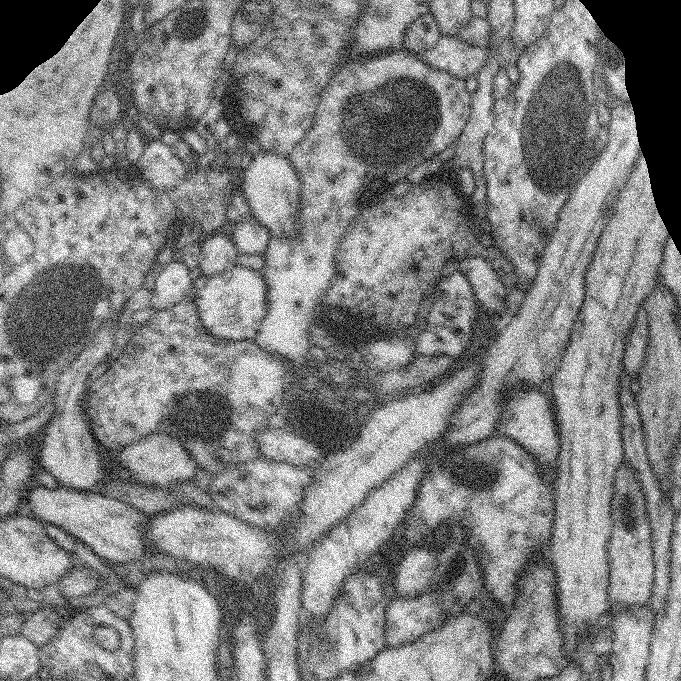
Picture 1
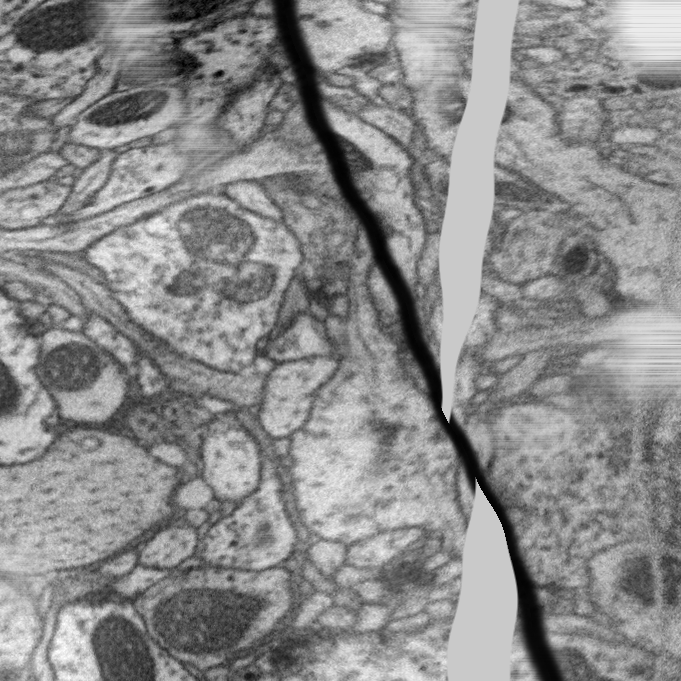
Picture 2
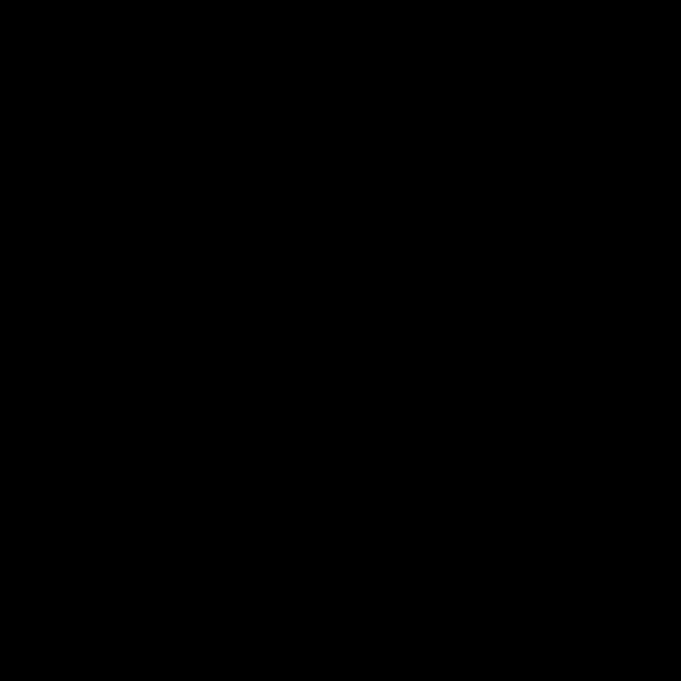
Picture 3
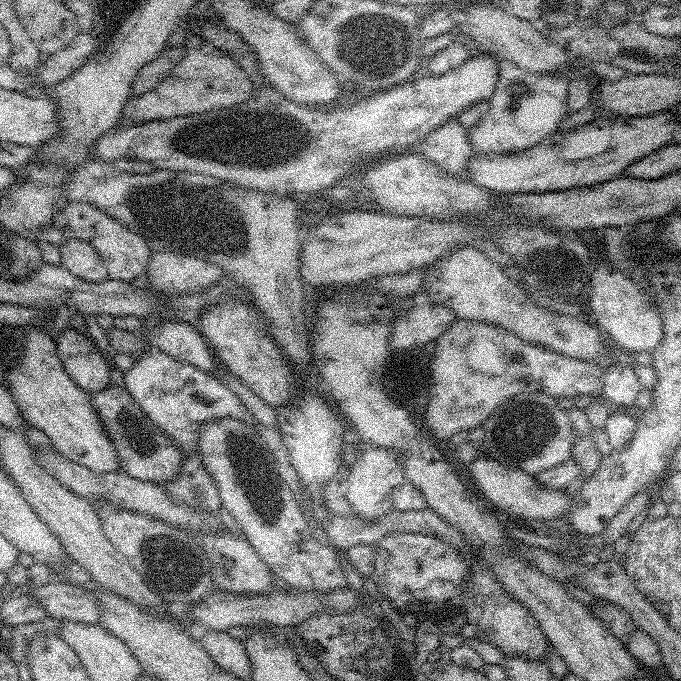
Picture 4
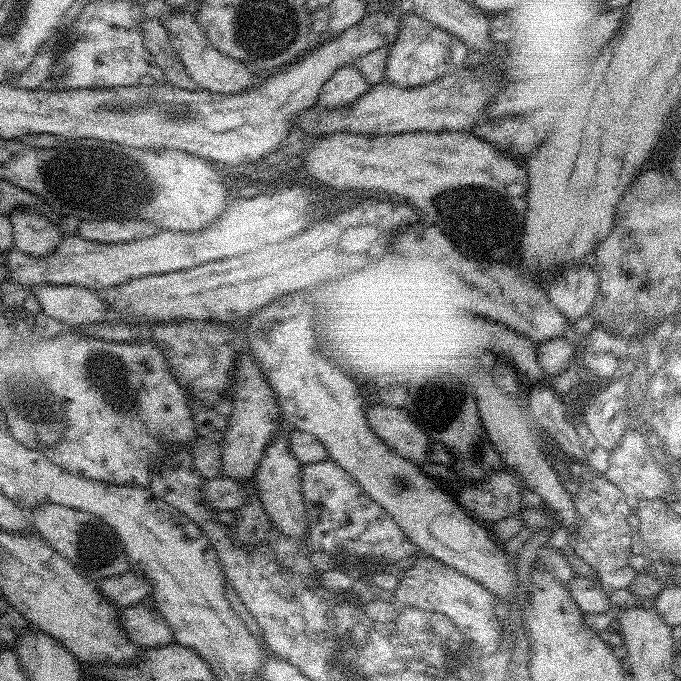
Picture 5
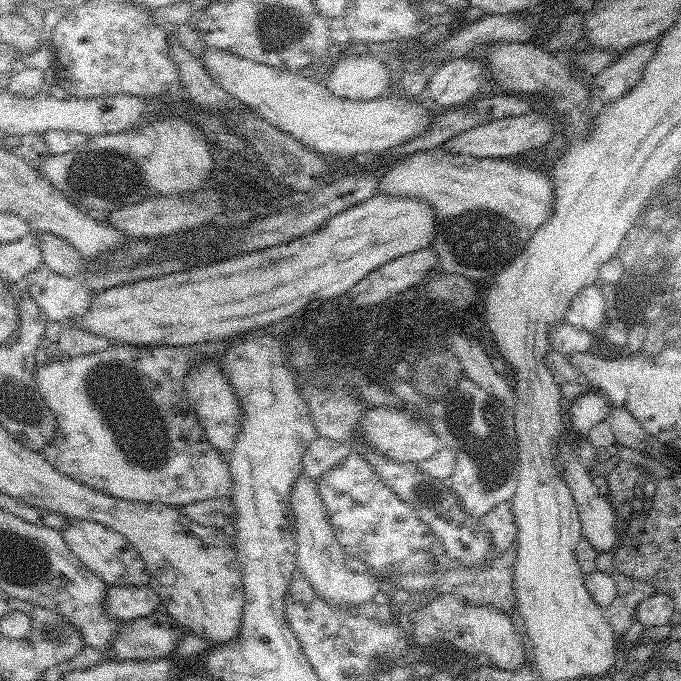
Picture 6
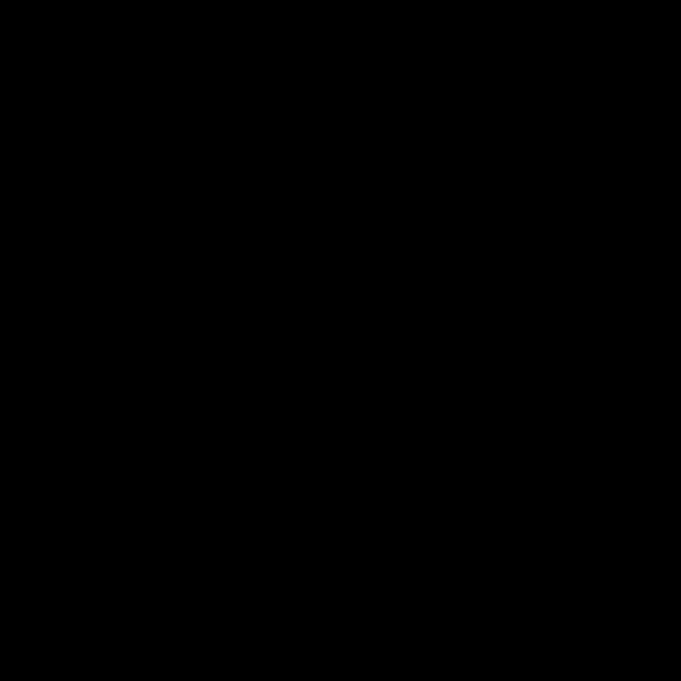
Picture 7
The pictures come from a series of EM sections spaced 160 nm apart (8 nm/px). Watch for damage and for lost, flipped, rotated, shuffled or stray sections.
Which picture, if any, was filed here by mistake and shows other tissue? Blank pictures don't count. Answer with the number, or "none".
2

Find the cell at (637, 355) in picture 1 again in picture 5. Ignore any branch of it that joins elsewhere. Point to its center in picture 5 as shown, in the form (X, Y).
(147, 627)

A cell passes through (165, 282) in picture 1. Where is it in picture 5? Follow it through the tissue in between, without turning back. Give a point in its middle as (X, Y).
(554, 356)

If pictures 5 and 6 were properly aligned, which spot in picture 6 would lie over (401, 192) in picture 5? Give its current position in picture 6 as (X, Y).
(399, 203)

